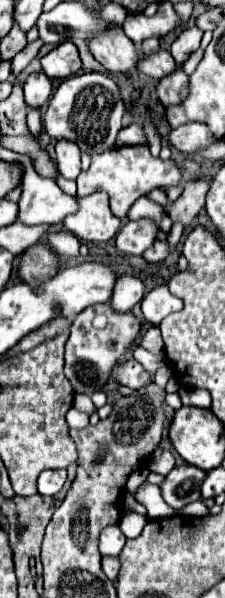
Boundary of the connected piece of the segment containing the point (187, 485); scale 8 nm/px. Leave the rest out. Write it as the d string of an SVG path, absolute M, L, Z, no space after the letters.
M191 464L175 466L169 472L169 476L165 478L165 482L161 484L165 502L179 510L189 502L199 500L201 498L201 482L205 480L205 474L207 474L205 470L191 466Z

